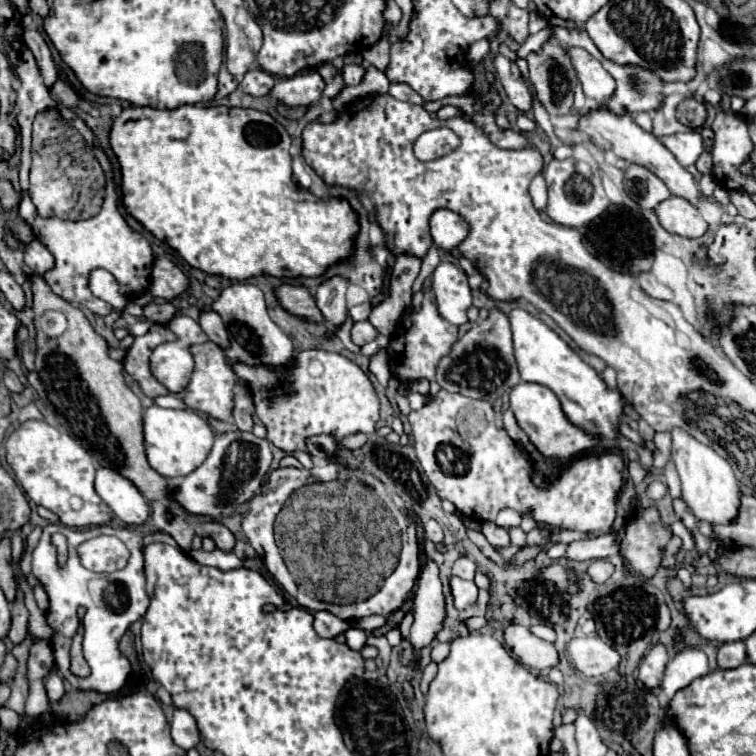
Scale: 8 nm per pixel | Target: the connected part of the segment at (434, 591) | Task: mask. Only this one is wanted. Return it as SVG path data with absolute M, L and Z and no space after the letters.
M430 559L424 561L414 597L414 625L410 631L410 643L416 651L430 645L444 619L444 595L438 579L438 567Z

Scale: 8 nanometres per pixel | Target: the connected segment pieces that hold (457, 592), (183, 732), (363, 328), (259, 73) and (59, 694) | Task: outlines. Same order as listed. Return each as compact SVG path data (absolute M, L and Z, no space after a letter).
M450 577L450 591L452 591L452 599L454 599L454 607L458 611L470 607L476 603L478 599L478 587L474 581L464 581L460 577Z
M176 709L174 717L172 717L172 739L178 747L182 749L192 749L198 743L198 727L196 727L196 719L186 711L186 709Z
M360 321L360 323L354 323L352 327L352 343L354 345L364 345L364 343L370 343L374 341L378 335L378 331L368 323L368 321Z
M252 69L252 71L248 71L244 75L240 85L242 85L244 93L250 93L250 95L268 95L270 89L274 87L274 83L276 83L274 75L266 73L262 69Z
M48 673L44 679L44 687L46 687L50 703L58 703L64 697L64 685L62 685L62 679L58 675Z

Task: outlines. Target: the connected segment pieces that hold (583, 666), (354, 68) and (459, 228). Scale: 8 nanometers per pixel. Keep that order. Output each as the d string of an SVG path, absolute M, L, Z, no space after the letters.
M600 637L572 639L566 653L574 667L586 677L606 675L620 663L620 653L608 643L604 643Z
M344 65L342 67L342 79L346 85L358 85L364 75L364 67L360 65Z
M438 209L430 217L430 235L440 249L452 251L468 237L468 223L462 215L450 209Z

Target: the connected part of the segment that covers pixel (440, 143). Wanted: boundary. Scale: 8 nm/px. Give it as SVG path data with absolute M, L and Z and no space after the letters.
M440 127L440 129L432 129L432 131L422 133L416 139L414 153L420 161L432 161L432 159L452 153L458 145L460 145L460 137L452 129Z

